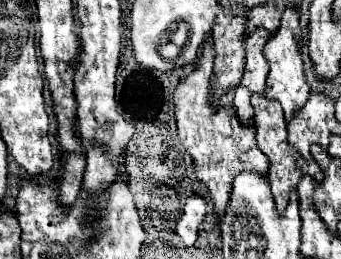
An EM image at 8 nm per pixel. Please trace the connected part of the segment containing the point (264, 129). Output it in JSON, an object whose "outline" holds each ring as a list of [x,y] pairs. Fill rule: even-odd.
{"outline":[[[254,95],[252,97],[252,107],[254,107],[254,127],[256,127],[256,143],[258,143],[258,149],[268,157],[268,163],[270,163],[270,171],[268,171],[268,183],[270,183],[270,189],[272,189],[272,195],[274,195],[274,203],[276,203],[276,211],[278,215],[282,215],[286,211],[286,203],[290,201],[290,193],[298,187],[302,175],[310,175],[316,183],[322,183],[322,171],[320,167],[316,165],[314,159],[306,161],[302,159],[302,155],[296,155],[294,147],[288,145],[288,139],[286,139],[286,121],[284,121],[284,113],[282,113],[282,107],[280,103],[276,101],[270,101],[262,95]]]}

